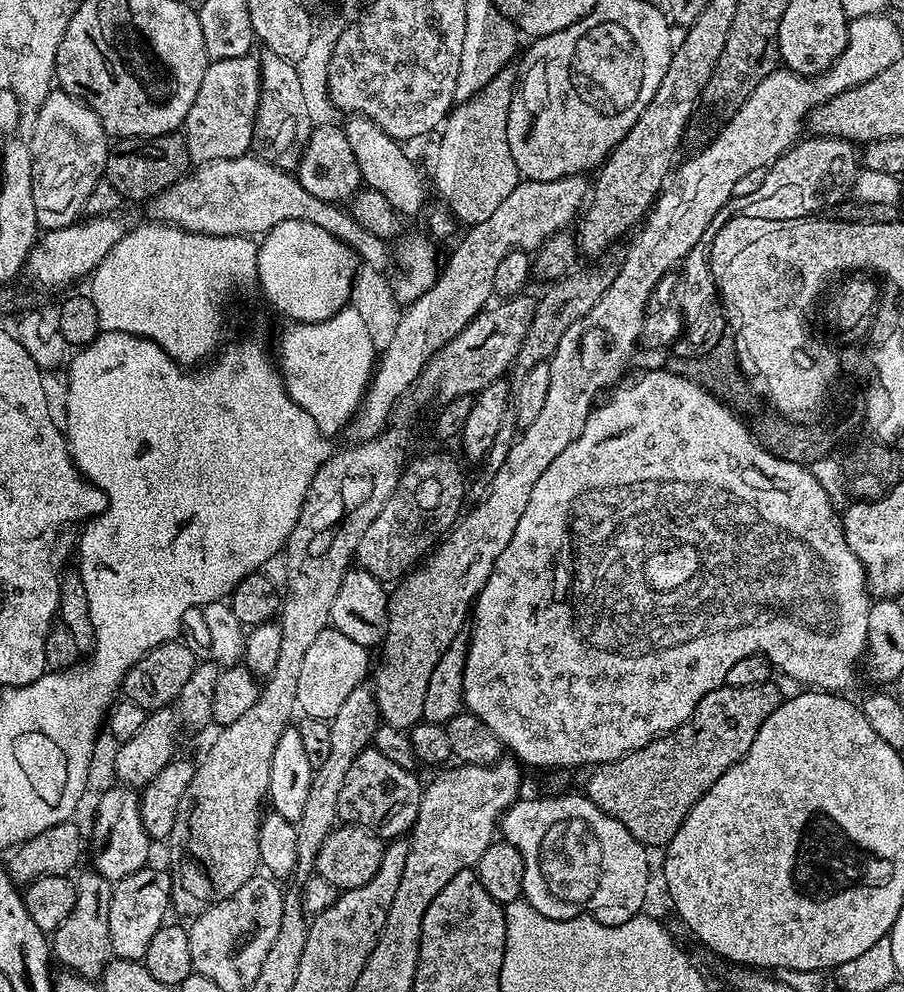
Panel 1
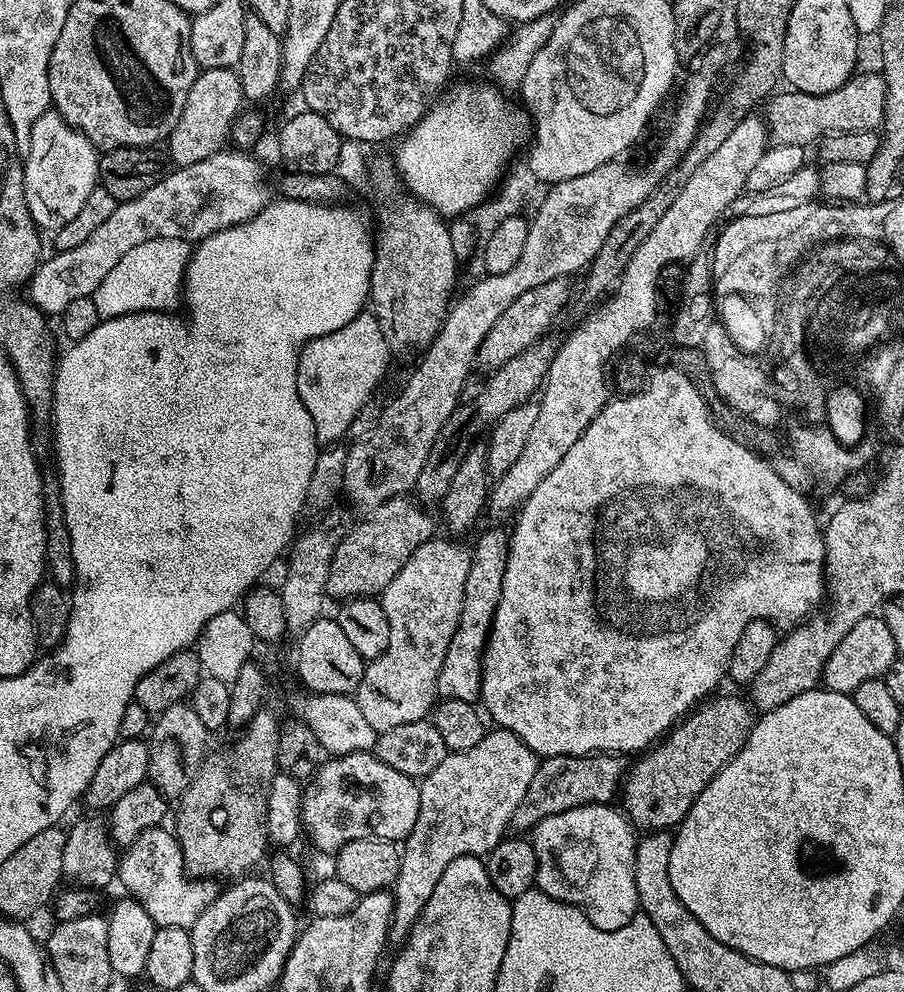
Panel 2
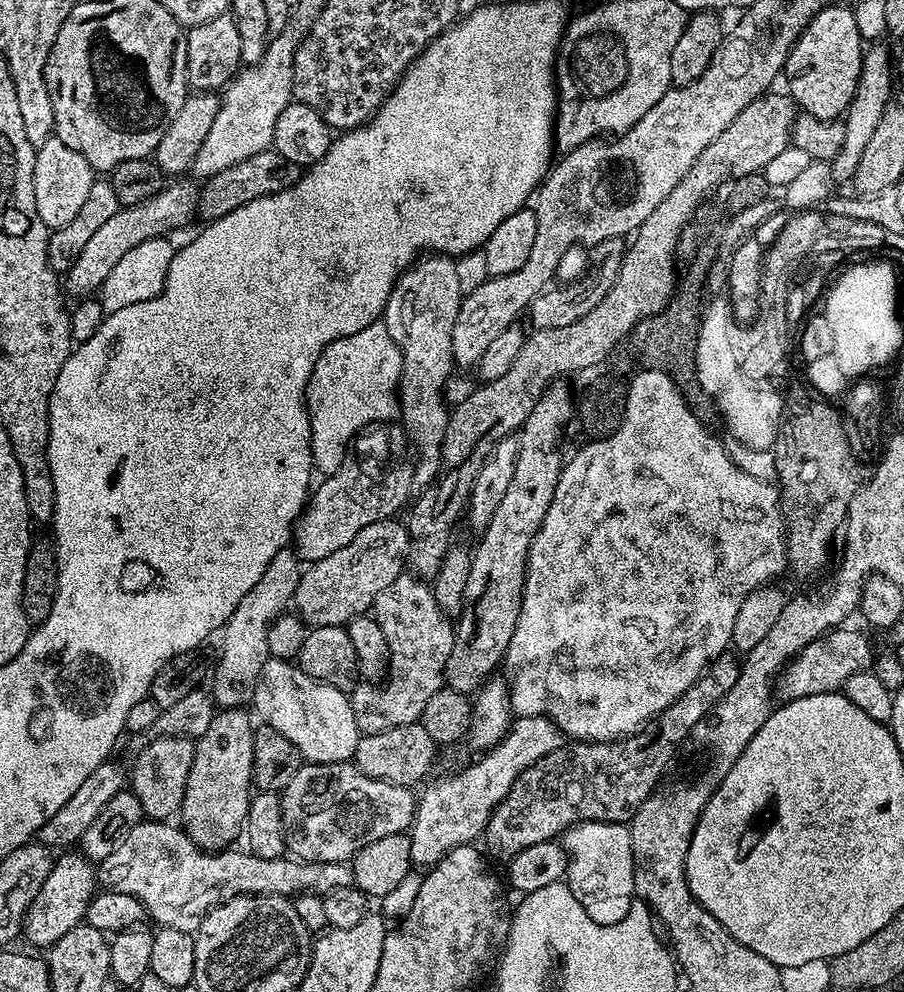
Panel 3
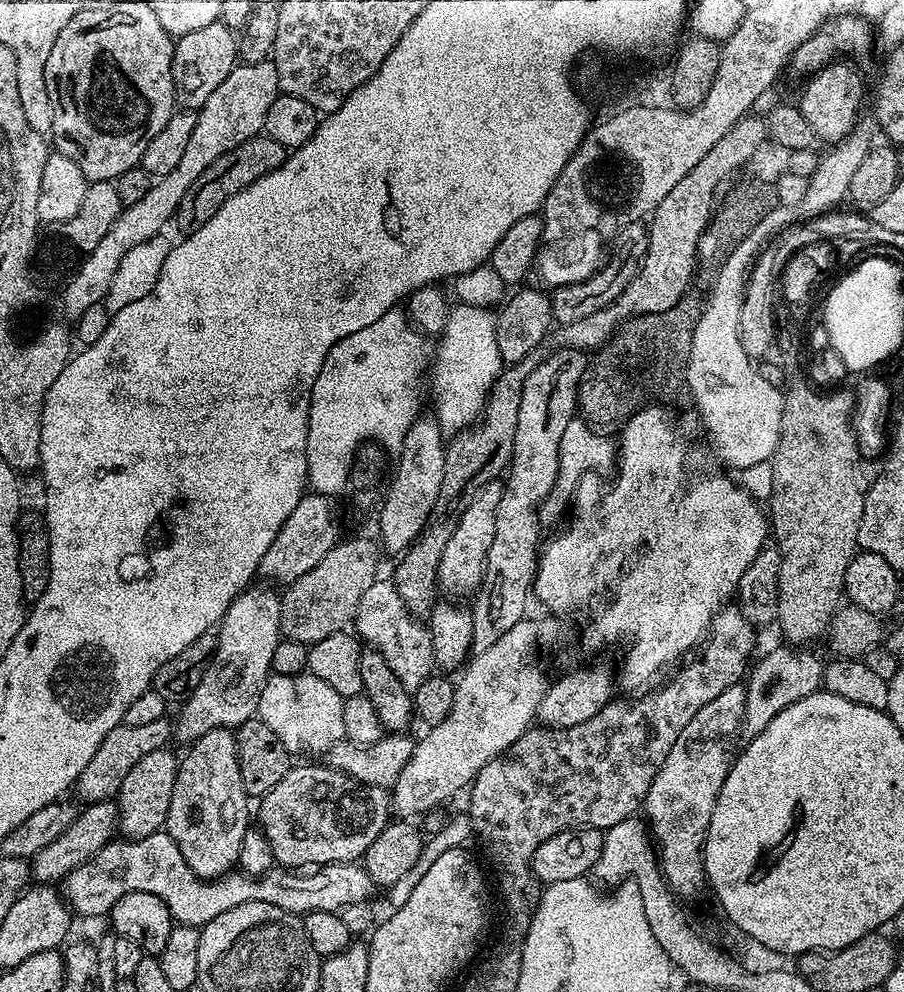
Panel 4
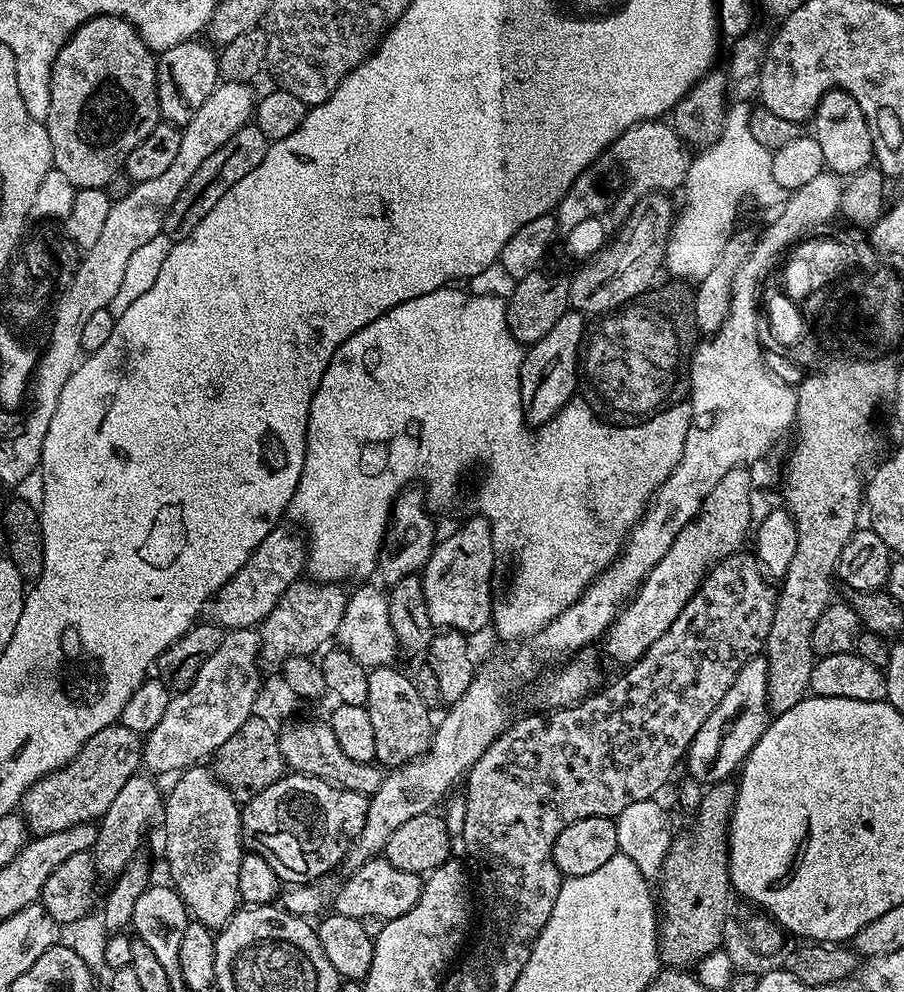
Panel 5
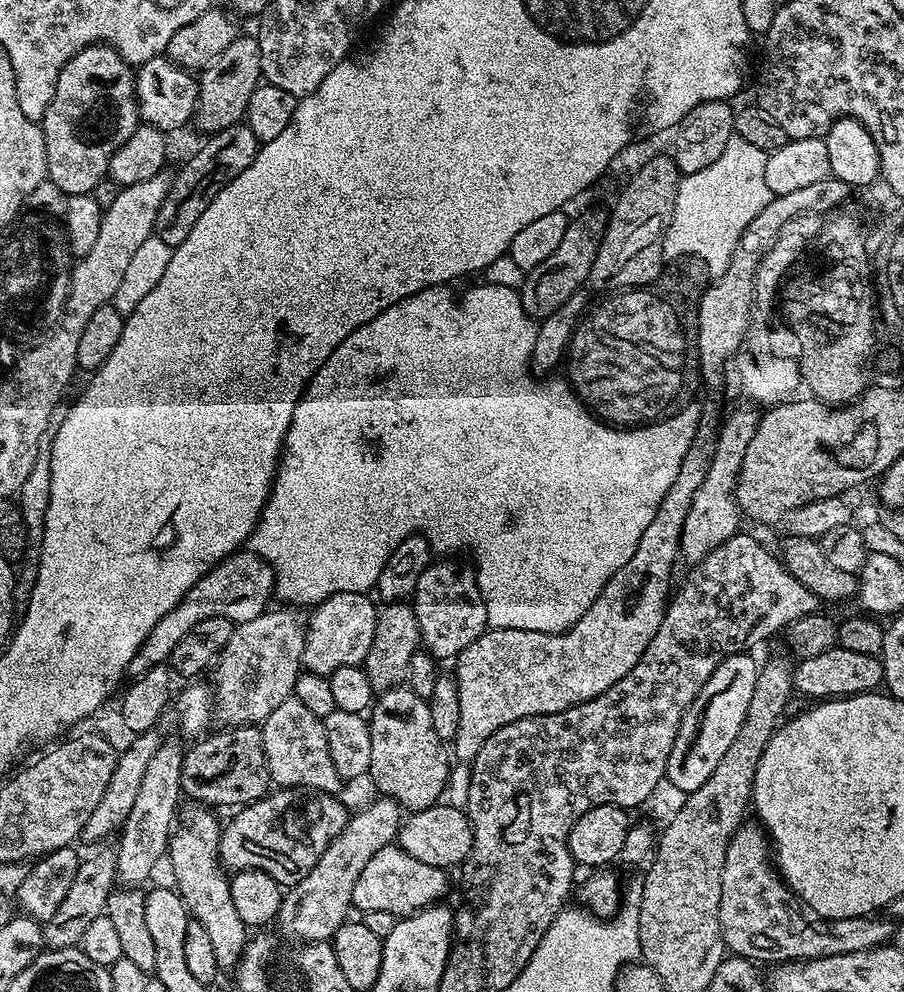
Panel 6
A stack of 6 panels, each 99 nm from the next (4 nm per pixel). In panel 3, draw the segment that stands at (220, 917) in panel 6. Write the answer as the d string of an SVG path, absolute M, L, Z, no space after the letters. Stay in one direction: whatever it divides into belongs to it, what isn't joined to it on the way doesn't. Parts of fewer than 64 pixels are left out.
M243 707L241 708L226 708L217 711L216 717L210 722L210 730L206 730L206 734L202 734L195 741L196 749L194 750L194 762L190 762L190 774L186 778L186 794L182 798L182 806L178 813L179 823L182 825L184 833L188 835L193 842L203 848L206 852L219 852L227 849L236 840L236 835L243 833L246 828L246 821L248 818L248 801L254 795L254 785L252 782L252 763L254 762L254 720L251 715Z

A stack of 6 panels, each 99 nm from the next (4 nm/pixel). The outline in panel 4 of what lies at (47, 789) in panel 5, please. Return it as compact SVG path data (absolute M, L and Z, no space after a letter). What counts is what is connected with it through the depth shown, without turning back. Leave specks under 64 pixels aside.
M167 715L158 718L158 722L149 722L143 726L130 726L129 724L120 724L114 730L110 730L108 737L98 746L98 754L90 758L90 766L82 770L82 774L76 779L74 792L81 796L84 804L93 804L103 800L111 800L119 797L122 778L130 774L130 769L134 767L134 762L138 758L146 758L154 750L165 747L168 739L174 736L174 724Z

